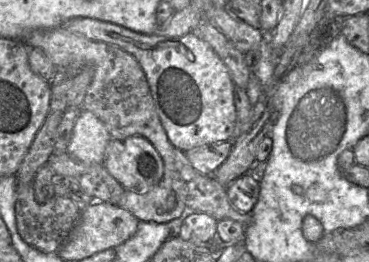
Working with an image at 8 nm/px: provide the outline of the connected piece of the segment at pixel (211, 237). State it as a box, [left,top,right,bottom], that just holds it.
[178,211,217,244]

